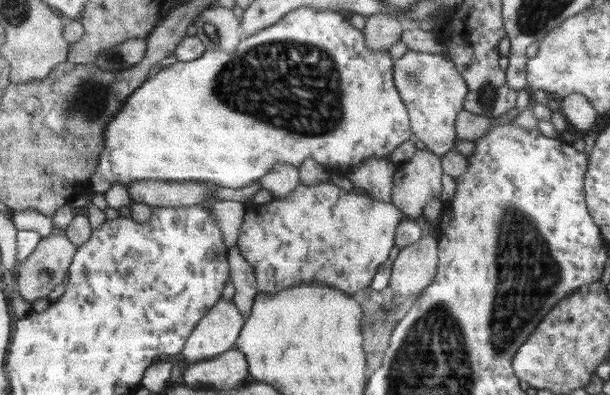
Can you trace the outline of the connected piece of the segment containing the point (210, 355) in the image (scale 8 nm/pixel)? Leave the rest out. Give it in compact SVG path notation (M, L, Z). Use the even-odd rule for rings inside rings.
M224 299L218 300L218 305L211 308L206 317L203 318L195 328L191 337L187 340L182 356L186 363L196 363L213 359L220 354L226 353L237 346L239 336L242 334L246 319L242 311L231 300L226 302Z

